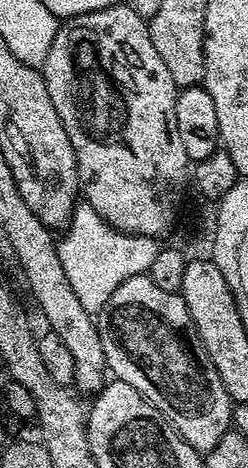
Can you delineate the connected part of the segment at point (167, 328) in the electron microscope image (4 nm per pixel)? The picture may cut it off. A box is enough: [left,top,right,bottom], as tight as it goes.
[96,274,232,452]

